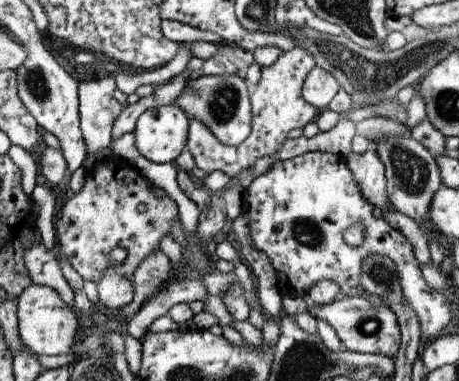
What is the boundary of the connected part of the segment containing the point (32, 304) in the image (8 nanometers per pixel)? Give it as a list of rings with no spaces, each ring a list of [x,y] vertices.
[[[30,284],[16,297],[16,334],[19,335],[22,345],[38,355],[70,353],[76,336],[85,334],[76,322],[74,312],[58,297],[58,293],[50,288],[47,285]]]

